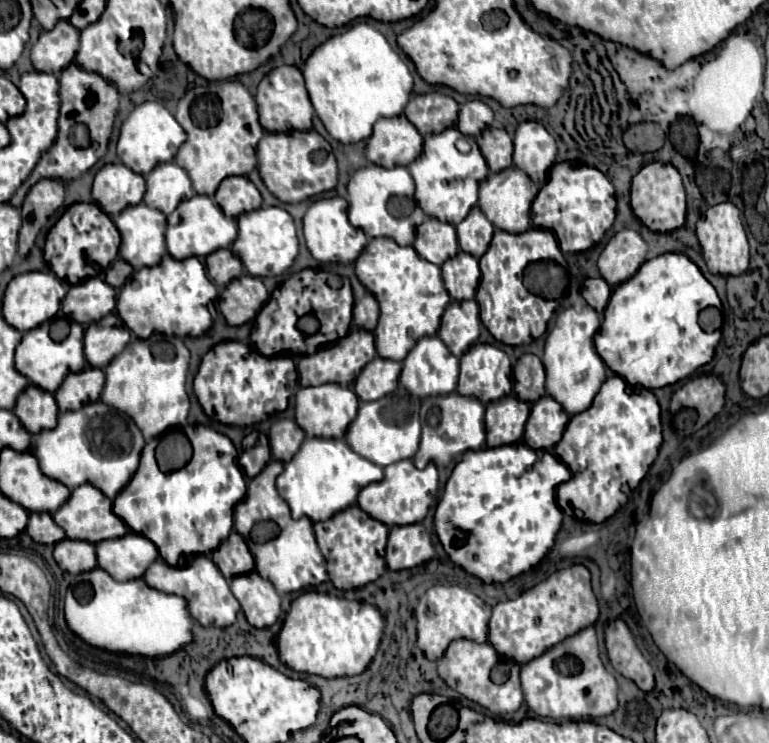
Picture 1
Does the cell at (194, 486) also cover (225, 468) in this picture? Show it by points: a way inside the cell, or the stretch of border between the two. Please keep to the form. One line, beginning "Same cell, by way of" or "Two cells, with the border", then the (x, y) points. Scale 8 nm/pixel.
Same cell, by way of (209, 472)

